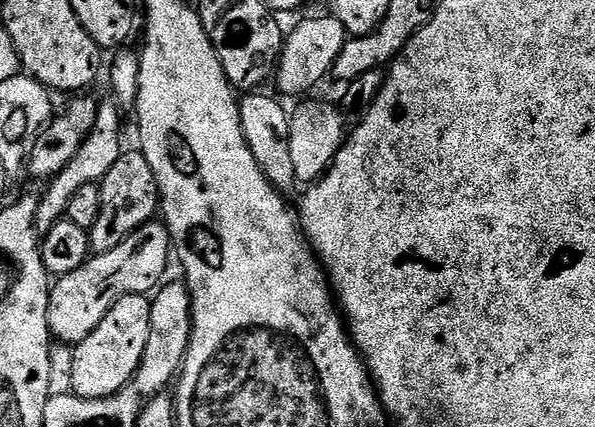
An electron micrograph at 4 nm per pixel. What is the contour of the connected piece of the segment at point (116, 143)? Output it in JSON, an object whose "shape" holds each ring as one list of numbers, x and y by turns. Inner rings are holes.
{"shape":[[107,98,101,101,96,116,96,126,92,126,92,130,88,134,88,138,80,146,80,150,76,154,76,158,72,158,72,162,68,162,68,166,64,166,64,170,60,174,56,174,49,181,50,189,38,201,38,209,34,215,34,227,39,233,44,234,48,230,52,230,52,226,56,226,58,220,63,219,68,210,68,202,72,202,72,194,76,194,76,190,80,190,80,186,88,186,89,184,98,184,106,175,108,170,112,170,112,166,116,166,118,159,122,157,124,145,122,145,122,116,123,109,119,108,113,99]]}

